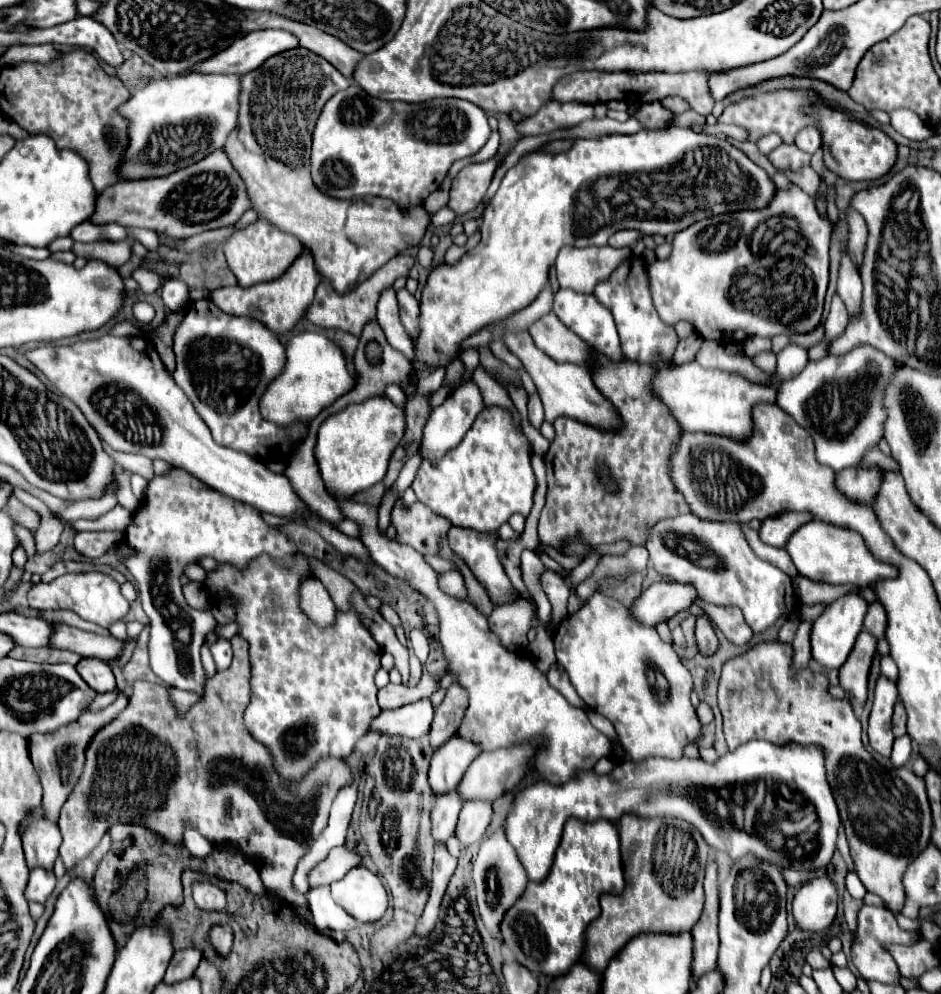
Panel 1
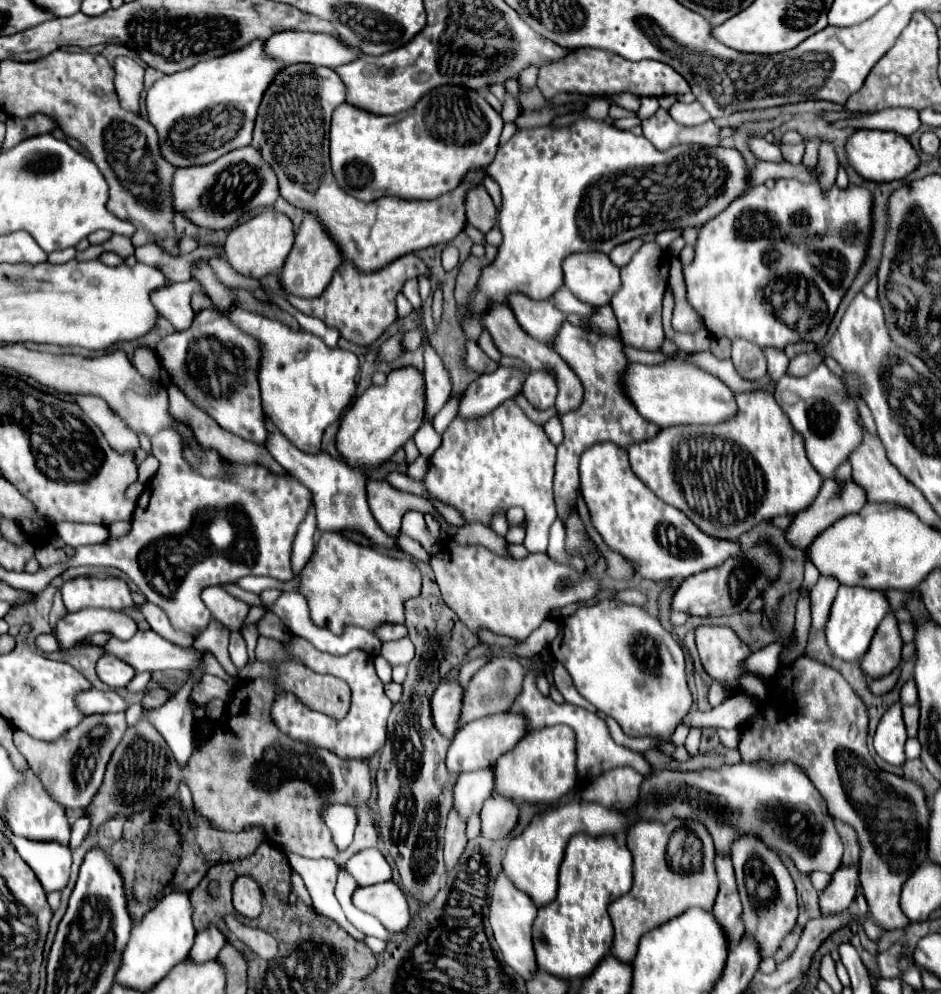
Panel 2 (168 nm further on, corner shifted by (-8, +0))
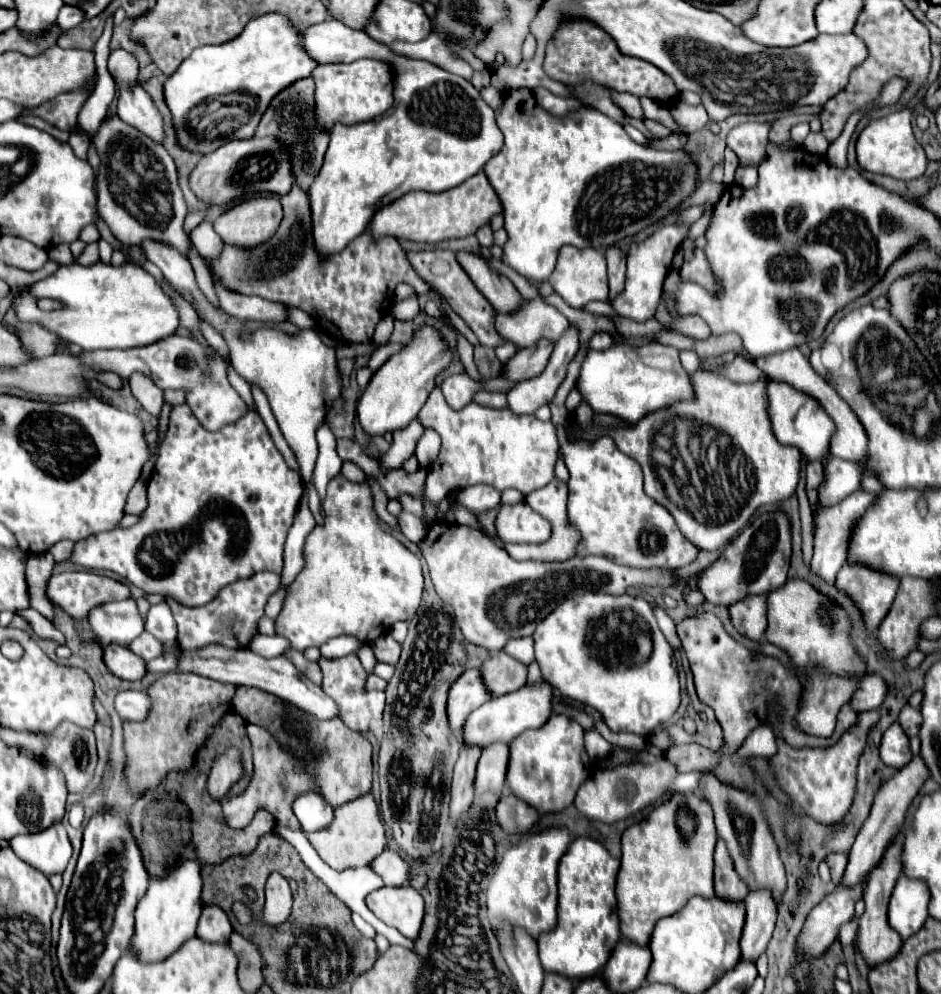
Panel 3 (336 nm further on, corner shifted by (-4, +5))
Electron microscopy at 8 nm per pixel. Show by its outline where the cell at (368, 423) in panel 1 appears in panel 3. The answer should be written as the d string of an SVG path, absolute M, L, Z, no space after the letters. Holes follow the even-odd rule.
M420 326L412 340L374 372L366 390L360 394L358 418L362 428L370 436L382 436L384 432L394 432L408 426L408 422L412 422L424 406L428 394L436 386L436 378L448 368L450 360L452 350L448 348L444 336L432 326Z

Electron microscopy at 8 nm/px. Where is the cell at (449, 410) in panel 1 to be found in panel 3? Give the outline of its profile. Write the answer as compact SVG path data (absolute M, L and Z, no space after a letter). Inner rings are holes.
M546 338L540 340L540 344L536 346L530 346L530 348L520 348L502 368L502 376L506 380L512 380L512 382L520 382L520 380L526 380L526 378L534 378L538 376L548 360L550 360L550 354L552 354L552 348L554 344Z

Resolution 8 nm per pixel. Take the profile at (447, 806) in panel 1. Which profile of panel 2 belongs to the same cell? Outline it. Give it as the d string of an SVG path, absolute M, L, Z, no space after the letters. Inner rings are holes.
M492 769L460 775L454 787L454 811L462 819L470 819L480 811L484 799L492 795L492 787L494 787Z

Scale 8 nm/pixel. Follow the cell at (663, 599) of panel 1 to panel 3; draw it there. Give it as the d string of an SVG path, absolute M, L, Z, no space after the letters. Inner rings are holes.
M768 512L758 516L746 530L742 530L726 548L726 552L710 564L702 574L698 588L706 602L730 606L748 594L766 594L786 582L792 556L790 518L784 512Z

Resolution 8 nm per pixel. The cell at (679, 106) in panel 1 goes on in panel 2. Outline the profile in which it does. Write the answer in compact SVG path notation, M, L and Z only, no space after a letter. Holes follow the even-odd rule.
M676 101L672 107L670 107L670 115L674 121L678 121L680 125L702 125L704 121L710 119L710 115L706 113L706 109L698 103L698 101L692 101L692 103L682 103L682 101Z

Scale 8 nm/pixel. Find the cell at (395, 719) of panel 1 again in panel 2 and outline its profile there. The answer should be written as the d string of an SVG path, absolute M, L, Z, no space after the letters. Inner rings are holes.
M450 681L440 685L432 697L430 697L430 715L436 731L448 739L456 733L456 719L460 715L460 699L464 689L458 685L458 681Z

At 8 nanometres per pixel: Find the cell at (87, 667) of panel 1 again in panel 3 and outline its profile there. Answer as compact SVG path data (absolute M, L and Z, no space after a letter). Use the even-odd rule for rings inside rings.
M118 644L104 648L104 662L112 674L124 680L142 680L142 676L148 672L146 662L140 656L136 656L130 648Z

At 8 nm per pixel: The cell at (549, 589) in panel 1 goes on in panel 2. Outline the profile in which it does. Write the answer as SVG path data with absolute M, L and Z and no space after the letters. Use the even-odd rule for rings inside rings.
M454 541L442 543L442 549L432 557L430 567L436 573L436 583L440 585L444 601L454 609L454 613L476 633L478 627L488 627L496 635L508 635L516 639L526 639L554 607L568 607L578 601L588 601L598 591L598 577L588 573L576 573L572 567L556 563L546 553L532 553L526 559L506 559L498 557L482 545L458 545Z

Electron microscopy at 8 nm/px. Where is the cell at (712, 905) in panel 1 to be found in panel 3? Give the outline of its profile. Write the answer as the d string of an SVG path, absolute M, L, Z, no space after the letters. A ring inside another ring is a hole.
M718 838L714 852L714 890L716 896L726 900L744 900L748 896L748 884L734 870L734 862L722 838Z

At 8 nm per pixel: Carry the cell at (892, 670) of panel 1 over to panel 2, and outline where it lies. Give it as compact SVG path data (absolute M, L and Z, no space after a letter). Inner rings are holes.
M910 679L910 681L906 681L904 685L902 685L902 691L900 691L900 701L906 705L906 703L918 703L918 693L916 693L916 685L914 685L914 681Z

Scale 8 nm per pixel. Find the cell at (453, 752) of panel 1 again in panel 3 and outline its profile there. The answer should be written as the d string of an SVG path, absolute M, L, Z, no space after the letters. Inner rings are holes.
M548 682L526 684L516 692L504 694L500 698L492 698L484 706L476 708L464 726L464 742L472 742L476 746L488 746L488 742L512 742L516 736L530 728L540 728L552 716L552 686ZM544 700L550 706L544 708Z

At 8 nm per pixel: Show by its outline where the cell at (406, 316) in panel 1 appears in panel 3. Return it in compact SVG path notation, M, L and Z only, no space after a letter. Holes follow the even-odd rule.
M412 420L406 428L394 432L394 442L390 444L390 450L380 458L380 470L396 470L402 468L402 464L414 454L416 442L420 440L424 428L418 420Z

